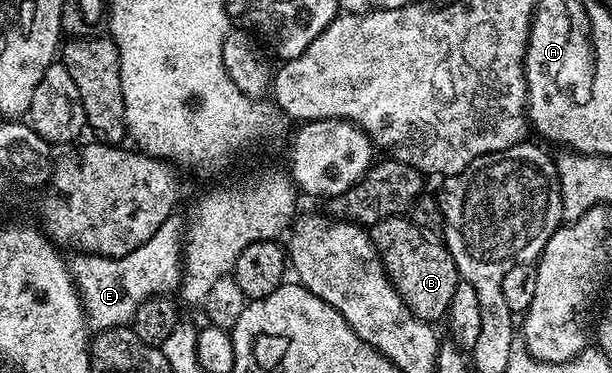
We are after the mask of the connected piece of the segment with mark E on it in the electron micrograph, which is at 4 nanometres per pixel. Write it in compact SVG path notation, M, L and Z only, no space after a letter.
M170 218L143 242L131 254L126 256L90 256L81 254L76 257L77 261L71 264L71 279L77 291L87 324L90 329L100 330L103 328L120 328L132 321L135 310L143 301L150 298L160 297L165 294L169 287L176 285L179 280L179 249L183 244L183 228L176 224L176 219Z

